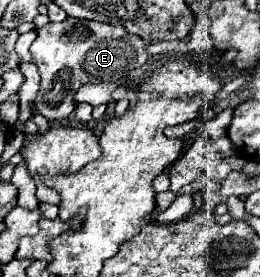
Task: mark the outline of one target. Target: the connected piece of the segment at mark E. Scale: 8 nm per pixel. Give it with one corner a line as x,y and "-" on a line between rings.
67,17
61,23
47,23
37,31
37,39
31,45
33,63
39,67
39,75
41,75
41,91
33,103
33,111
45,115
49,121
67,119
75,111
75,93
81,85
127,79
133,69
141,67
145,61
151,59
147,47
149,47
149,41
145,41
139,35
131,35
123,27
115,27
115,25
71,19
71,17

